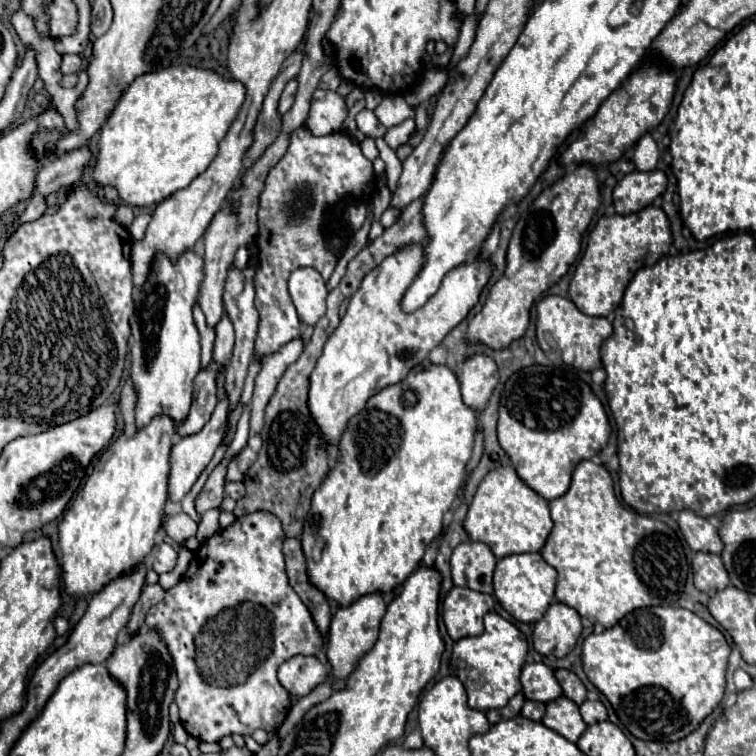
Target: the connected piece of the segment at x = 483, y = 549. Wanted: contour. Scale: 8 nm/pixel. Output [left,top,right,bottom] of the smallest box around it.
[450,541,496,593]

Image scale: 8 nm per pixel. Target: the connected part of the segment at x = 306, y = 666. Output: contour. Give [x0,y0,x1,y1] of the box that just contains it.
[278,655,328,697]

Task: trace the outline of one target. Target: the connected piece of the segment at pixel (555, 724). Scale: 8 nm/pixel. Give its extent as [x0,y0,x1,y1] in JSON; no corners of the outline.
[542,695,586,743]

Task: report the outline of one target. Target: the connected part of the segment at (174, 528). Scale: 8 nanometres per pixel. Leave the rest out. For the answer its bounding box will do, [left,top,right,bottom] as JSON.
[164,513,198,543]

